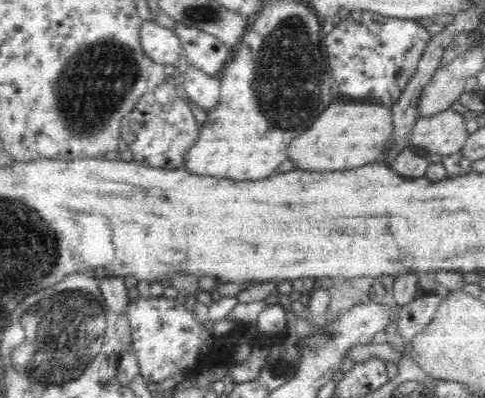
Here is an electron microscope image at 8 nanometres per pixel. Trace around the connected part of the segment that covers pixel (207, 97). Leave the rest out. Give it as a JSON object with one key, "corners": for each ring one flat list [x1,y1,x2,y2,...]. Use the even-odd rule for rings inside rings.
{"corners":[[190,65,189,68,188,73,181,80,183,92,187,94,190,102,203,112,209,113,219,106,220,79,219,77,207,76]]}

